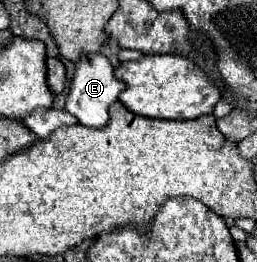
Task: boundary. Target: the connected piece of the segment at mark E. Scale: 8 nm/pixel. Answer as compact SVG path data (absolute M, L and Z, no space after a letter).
M93 53L93 55L81 55L81 59L75 63L75 73L71 81L71 89L65 101L65 111L69 111L81 125L87 127L103 127L109 119L109 105L117 101L119 93L125 89L125 83L115 79L113 75L113 65L103 53Z

